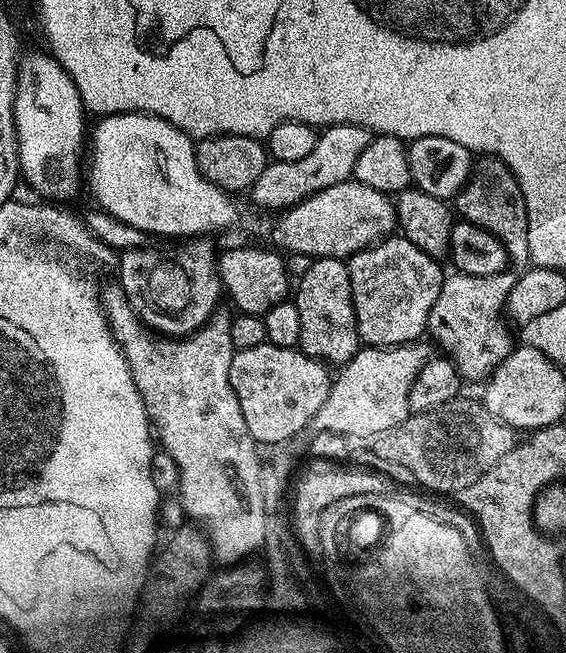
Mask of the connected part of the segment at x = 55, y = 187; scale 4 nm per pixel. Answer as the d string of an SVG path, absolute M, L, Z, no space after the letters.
M47 51L32 52L19 61L16 69L16 97L14 98L14 122L16 123L16 141L18 158L23 179L29 180L44 196L56 196L68 200L82 188L82 160L80 155L86 152L86 128L84 132L86 109L78 86L66 74L66 70Z

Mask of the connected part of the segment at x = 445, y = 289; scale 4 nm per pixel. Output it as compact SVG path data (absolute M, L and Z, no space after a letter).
M465 272L445 275L438 302L430 310L427 335L445 348L441 349L458 365L465 381L483 381L512 352L514 341L508 333L510 324L505 316L508 295L516 281L510 272L489 276L471 276Z

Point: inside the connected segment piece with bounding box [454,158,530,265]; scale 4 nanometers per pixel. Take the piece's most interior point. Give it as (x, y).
(492, 199)

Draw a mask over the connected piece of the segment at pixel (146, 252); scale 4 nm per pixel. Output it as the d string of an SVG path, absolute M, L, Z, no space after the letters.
M196 238L193 244L184 244L180 248L180 256L159 256L154 249L149 246L139 248L129 248L123 253L120 260L120 277L118 283L128 297L135 298L139 304L138 315L149 328L157 333L171 336L173 338L183 338L202 328L212 317L213 312L217 311L222 298L222 285L220 283L220 273L218 271L218 256L207 244L207 239Z

